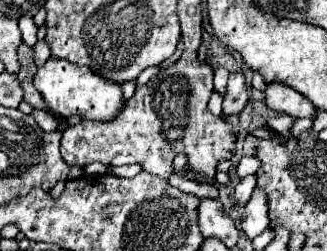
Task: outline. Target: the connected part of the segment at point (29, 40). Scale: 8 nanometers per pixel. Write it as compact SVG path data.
M21 16L19 18L19 30L23 34L23 42L27 46L35 46L35 42L37 42L37 26L35 26L31 16Z

